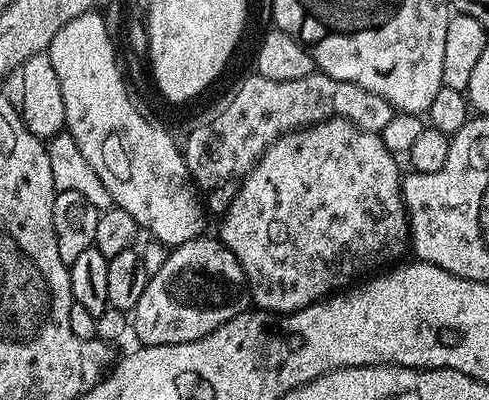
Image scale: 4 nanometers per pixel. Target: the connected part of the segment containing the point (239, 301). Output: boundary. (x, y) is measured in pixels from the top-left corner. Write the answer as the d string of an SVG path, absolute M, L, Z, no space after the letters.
M217 237L193 238L173 247L161 265L160 272L150 276L139 303L131 313L130 330L143 347L188 344L208 336L216 328L242 313L251 302L250 286L246 283L244 268L240 268L240 260L236 260L236 256L232 256L230 249Z

